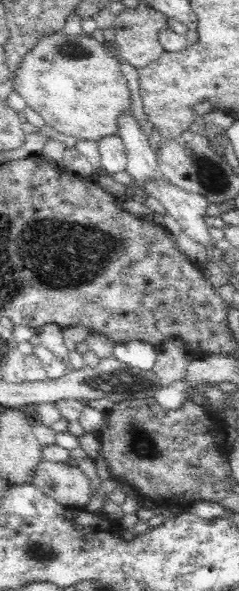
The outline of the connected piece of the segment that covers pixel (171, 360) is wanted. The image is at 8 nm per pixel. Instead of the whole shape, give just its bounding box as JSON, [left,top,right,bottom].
[153,339,195,387]

